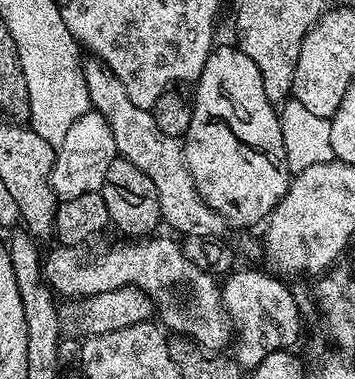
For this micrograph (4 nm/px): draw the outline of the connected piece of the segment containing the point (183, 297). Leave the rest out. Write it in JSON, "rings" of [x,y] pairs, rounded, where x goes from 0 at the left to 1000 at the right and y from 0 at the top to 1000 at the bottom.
{"rings":[[[451,623],[352,633],[352,646],[315,646],[270,681],[245,678],[225,668],[237,662],[214,652],[158,652],[138,678],[132,670],[121,681],[124,736],[149,776],[180,789],[262,784],[287,768],[372,752],[425,789],[445,818],[448,855],[465,871],[532,889],[589,926],[639,923],[631,918],[639,910],[645,918],[659,871],[631,821],[623,744],[600,723],[546,704],[546,694],[524,683],[504,633],[482,636],[473,625]]]}

